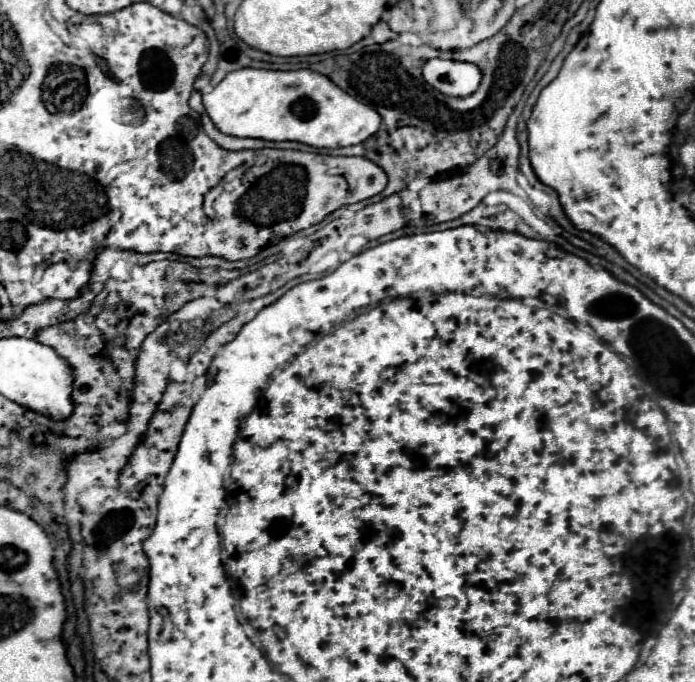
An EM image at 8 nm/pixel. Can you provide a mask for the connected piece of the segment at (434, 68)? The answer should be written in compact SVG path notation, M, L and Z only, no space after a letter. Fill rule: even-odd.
M432 58L422 68L424 80L450 98L466 98L472 96L480 82L482 70L472 62L458 62L458 60L442 60Z

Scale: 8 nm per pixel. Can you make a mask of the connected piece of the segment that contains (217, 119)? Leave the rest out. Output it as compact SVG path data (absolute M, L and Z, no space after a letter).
M254 70L230 72L216 88L204 92L204 108L214 126L228 136L270 142L302 142L314 148L360 144L378 132L380 114L342 92L332 80L312 70Z

